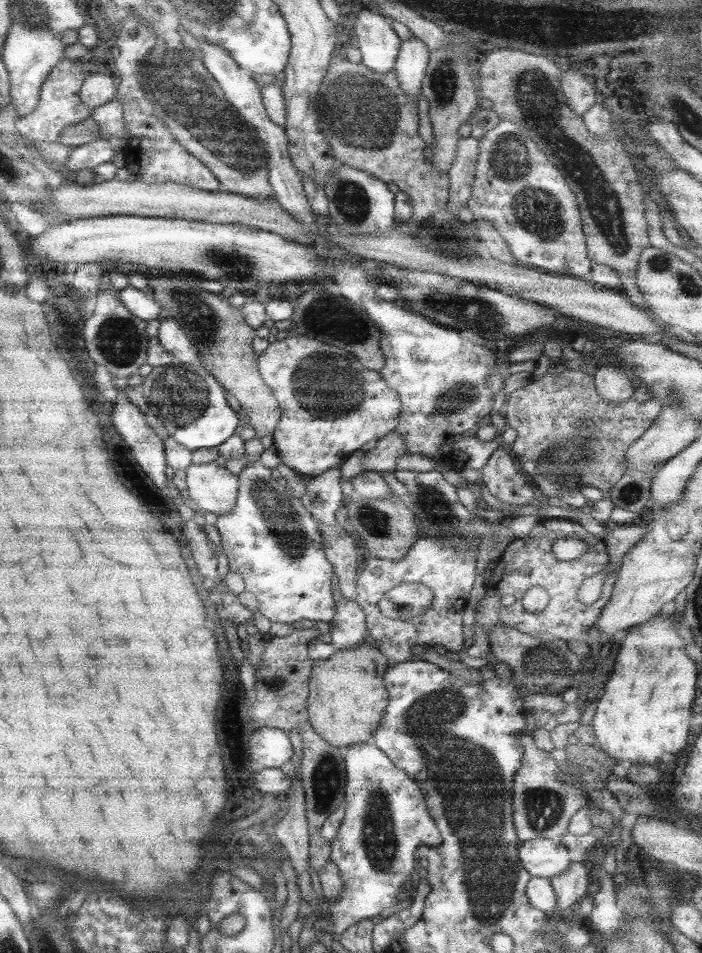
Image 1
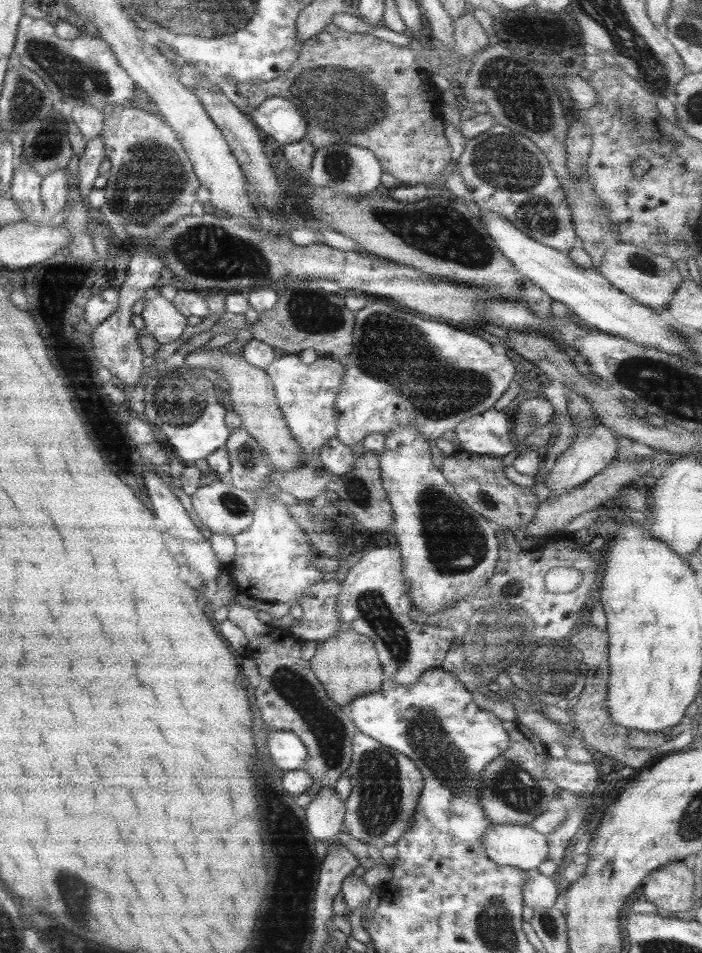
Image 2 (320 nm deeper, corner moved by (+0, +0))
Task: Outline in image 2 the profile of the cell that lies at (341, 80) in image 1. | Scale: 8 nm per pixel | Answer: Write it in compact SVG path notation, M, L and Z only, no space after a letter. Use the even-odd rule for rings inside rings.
M329 23L321 32L311 36L309 40L306 40L300 46L296 59L291 63L291 66L285 72L282 72L279 76L276 76L267 82L259 84L244 84L240 82L239 84L235 84L233 87L237 93L245 97L245 100L247 100L246 106L249 106L249 108L255 108L261 100L265 100L269 96L279 96L285 100L289 100L290 103L294 104L294 107L297 108L299 114L305 119L308 132L306 139L308 143L312 144L314 150L329 146L333 143L347 143L360 146L361 148L366 148L369 152L372 152L375 155L382 172L385 174L391 174L391 176L395 178L395 180L398 180L399 183L407 184L409 187L423 184L426 189L436 189L441 193L441 196L450 197L449 193L445 189L441 189L441 187L439 187L436 183L440 173L450 162L451 156L447 139L445 139L445 136L443 135L444 120L442 119L441 112L443 102L440 92L434 87L434 83L425 74L425 70L421 69L415 62L413 51L409 49L408 45L400 47L392 45L391 43L376 37L370 37L367 35L360 37L357 33L339 30L339 28L337 28L334 24Z

